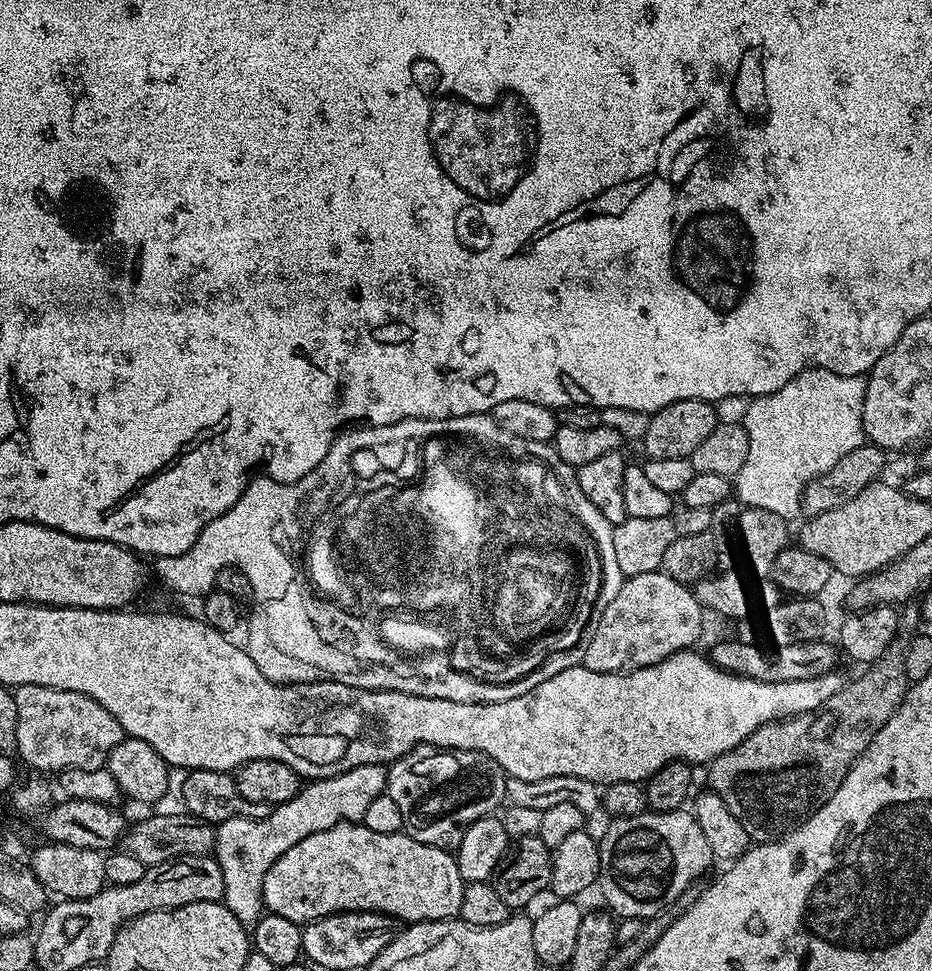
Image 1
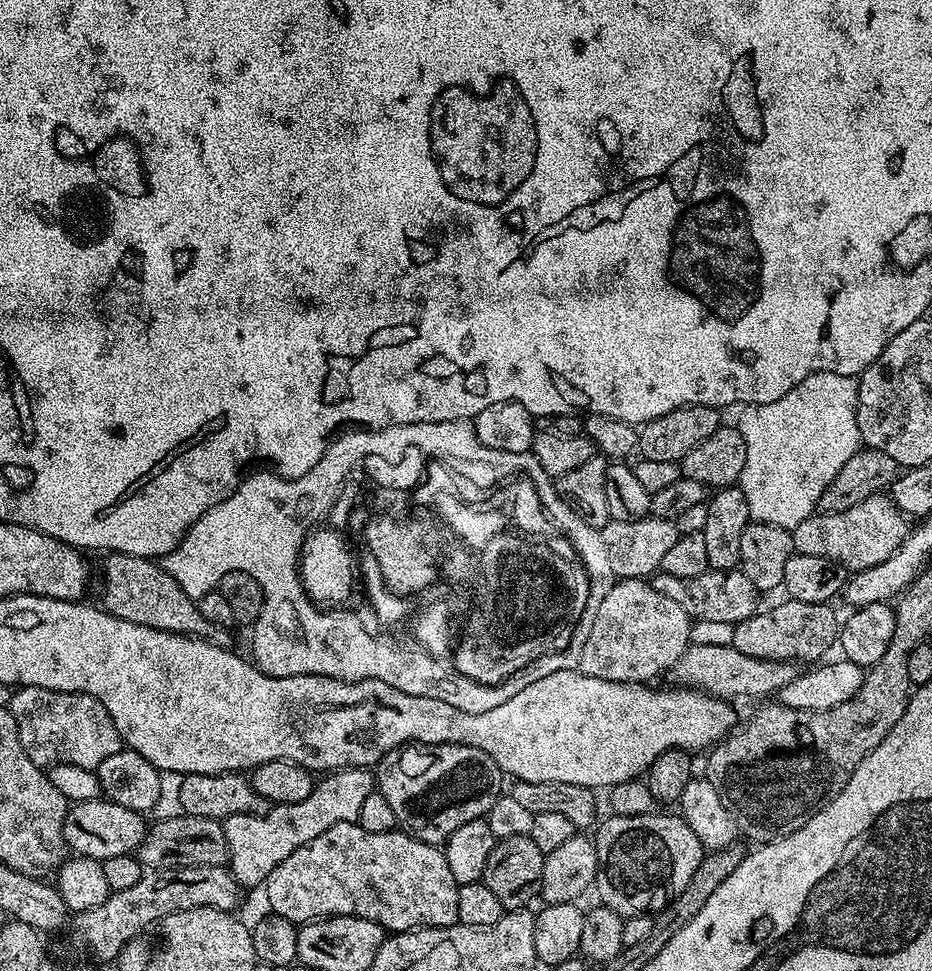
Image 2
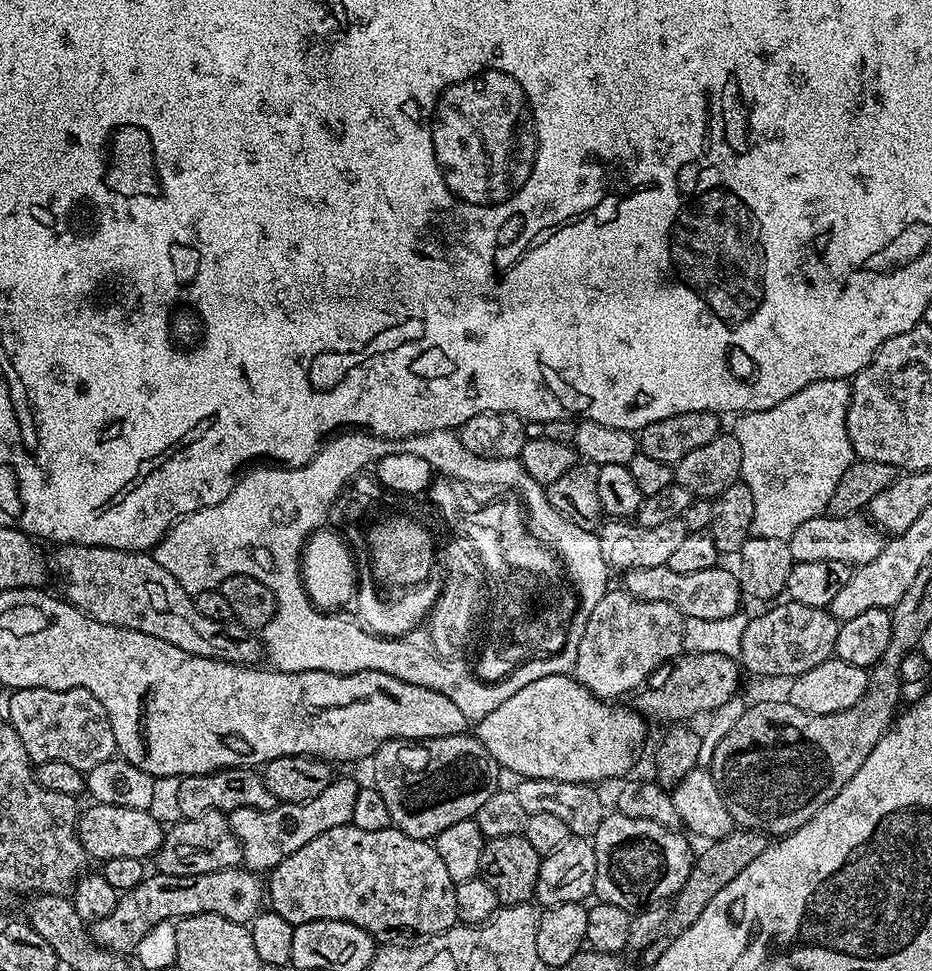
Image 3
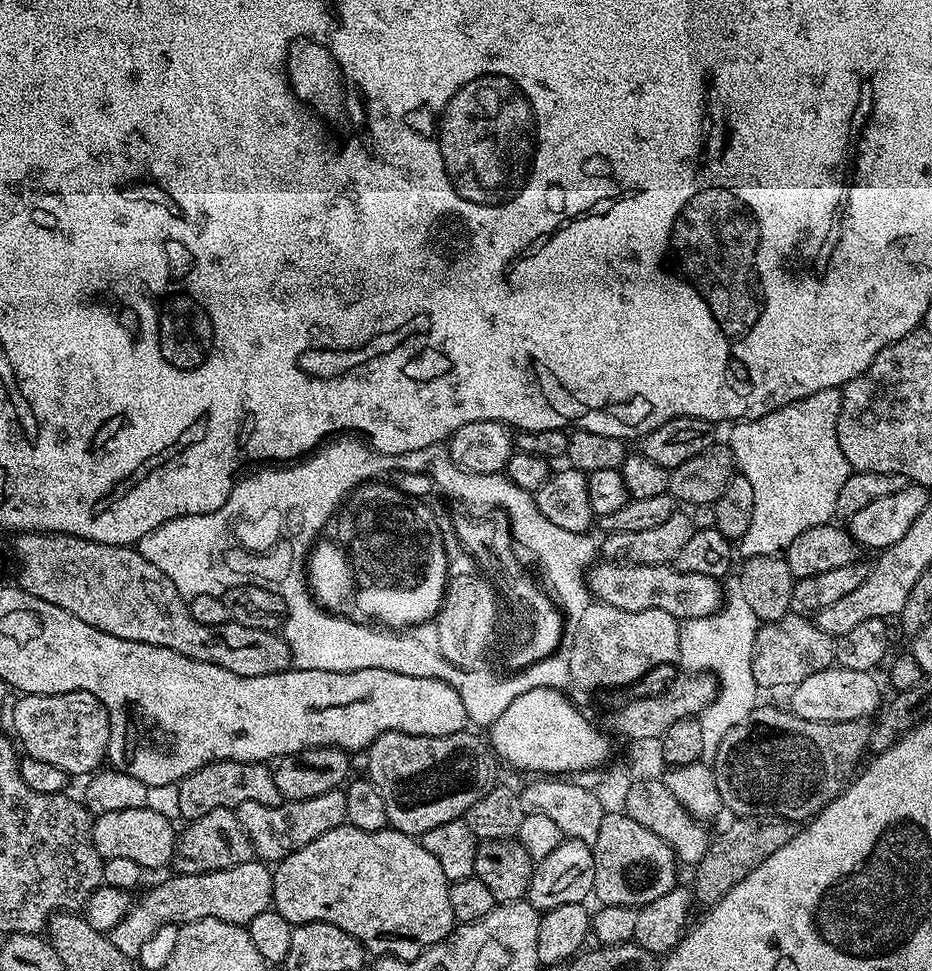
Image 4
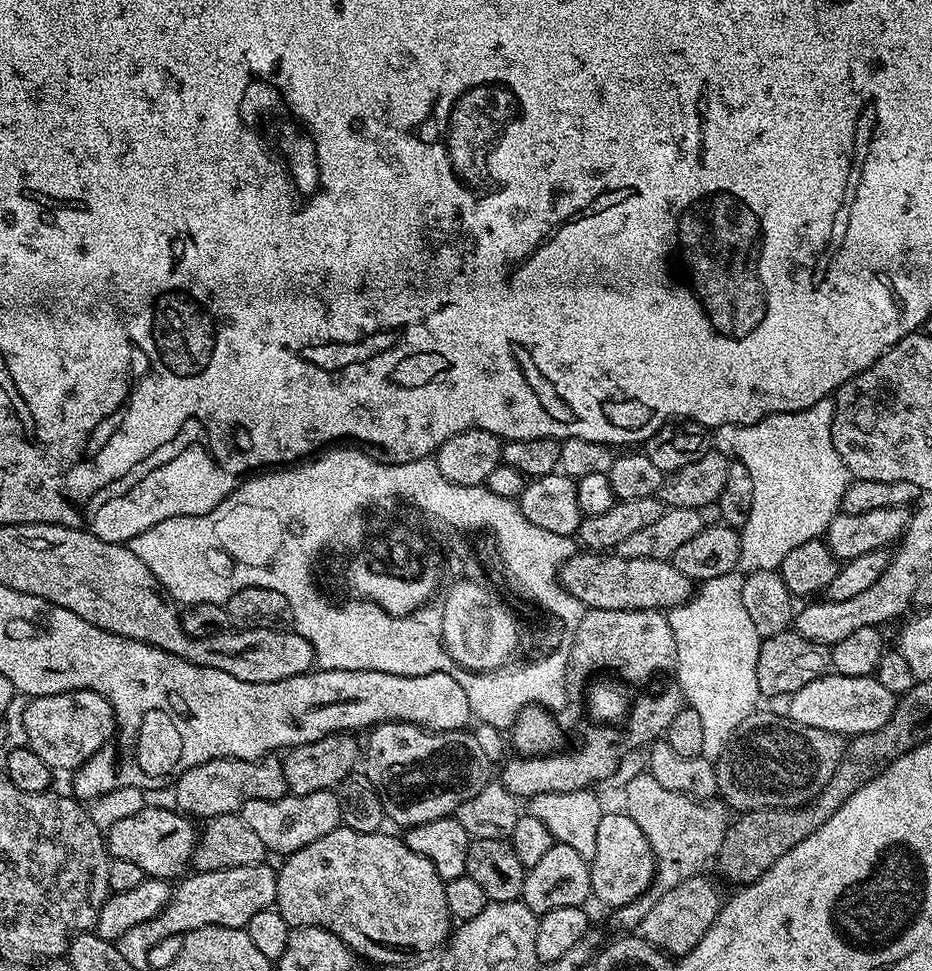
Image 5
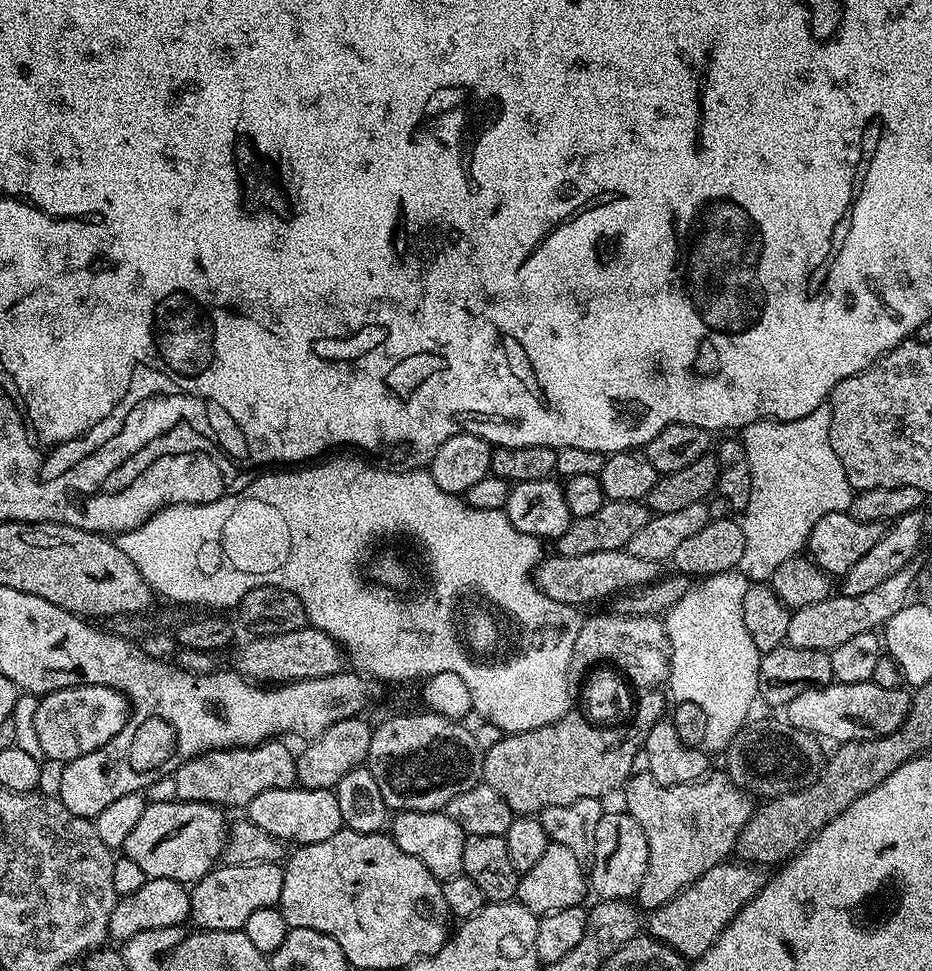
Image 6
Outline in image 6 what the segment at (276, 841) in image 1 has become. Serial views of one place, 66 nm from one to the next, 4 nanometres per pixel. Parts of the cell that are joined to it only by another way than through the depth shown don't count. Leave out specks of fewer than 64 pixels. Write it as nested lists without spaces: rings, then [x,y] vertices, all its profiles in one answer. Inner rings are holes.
[[[293,786],[282,790],[262,790],[258,798],[246,805],[246,818],[254,822],[254,826],[266,830],[266,834],[274,834],[274,838],[292,846],[326,842],[330,834],[338,834],[344,827],[336,793],[326,788],[310,790]]]

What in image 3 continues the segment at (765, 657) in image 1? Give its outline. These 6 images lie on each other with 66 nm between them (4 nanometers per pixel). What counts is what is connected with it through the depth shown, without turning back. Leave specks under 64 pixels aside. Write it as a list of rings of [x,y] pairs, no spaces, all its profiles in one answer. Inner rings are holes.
[[[720,653],[684,654],[671,668],[672,673],[657,688],[645,687],[631,697],[631,707],[649,721],[688,722],[691,721],[691,716],[696,716],[699,712],[712,714],[733,700],[737,695],[736,687],[740,684],[740,676],[742,677],[741,665],[733,657]]]

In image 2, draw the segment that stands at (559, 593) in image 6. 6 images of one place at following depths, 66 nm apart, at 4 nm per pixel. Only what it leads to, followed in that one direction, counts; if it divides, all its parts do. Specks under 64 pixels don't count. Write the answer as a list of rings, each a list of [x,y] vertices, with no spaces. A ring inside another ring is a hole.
[[[709,570],[694,578],[674,578],[656,574],[651,577],[650,583],[654,590],[658,590],[658,594],[666,594],[668,598],[674,598],[674,602],[678,602],[686,610],[686,614],[696,622],[705,620],[738,625],[758,611],[756,604],[758,591],[754,583],[746,578],[746,574],[739,570],[730,572]]]

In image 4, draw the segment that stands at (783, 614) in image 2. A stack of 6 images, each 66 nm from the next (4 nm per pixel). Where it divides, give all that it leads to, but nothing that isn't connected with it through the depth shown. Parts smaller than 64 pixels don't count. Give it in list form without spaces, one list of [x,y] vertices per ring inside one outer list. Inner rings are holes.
[[[787,614],[776,621],[761,623],[754,638],[753,646],[753,676],[760,690],[766,688],[795,688],[802,678],[810,678],[810,674],[818,674],[818,670],[826,670],[836,664],[836,637],[829,632],[823,632],[815,619],[804,614]]]

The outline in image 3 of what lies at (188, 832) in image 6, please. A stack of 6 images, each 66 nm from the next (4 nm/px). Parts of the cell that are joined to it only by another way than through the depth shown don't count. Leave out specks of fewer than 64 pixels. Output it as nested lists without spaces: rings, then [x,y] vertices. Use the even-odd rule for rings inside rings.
[[[93,803],[91,807],[79,813],[76,833],[93,861],[103,862],[110,858],[138,858],[147,861],[155,857],[164,841],[166,828],[147,810],[98,803]]]

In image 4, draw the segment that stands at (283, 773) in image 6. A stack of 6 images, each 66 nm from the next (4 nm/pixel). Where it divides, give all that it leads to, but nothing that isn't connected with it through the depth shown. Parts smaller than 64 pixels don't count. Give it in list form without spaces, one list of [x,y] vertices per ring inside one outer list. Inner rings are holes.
[[[219,760],[202,766],[185,776],[179,783],[179,807],[181,817],[191,822],[210,814],[210,810],[219,808],[235,809],[242,802],[258,802],[267,808],[285,803],[284,796],[274,786],[272,769],[267,763],[242,762],[241,760]]]

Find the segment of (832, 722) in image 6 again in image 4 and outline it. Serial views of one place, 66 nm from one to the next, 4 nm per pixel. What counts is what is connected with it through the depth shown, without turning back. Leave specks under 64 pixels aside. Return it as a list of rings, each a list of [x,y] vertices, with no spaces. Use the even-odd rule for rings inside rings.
[[[839,666],[818,670],[818,674],[802,678],[802,682],[791,689],[790,711],[810,722],[850,722],[871,717],[871,712],[873,715],[882,704],[880,688],[874,677],[872,672],[846,670]]]

